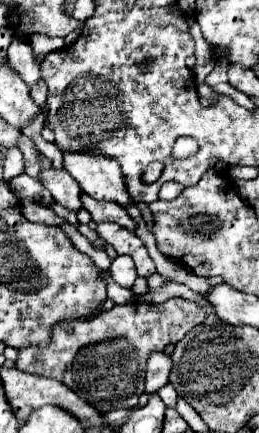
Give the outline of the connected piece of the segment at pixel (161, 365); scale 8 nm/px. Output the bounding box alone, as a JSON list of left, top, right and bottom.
[146,352,172,394]

